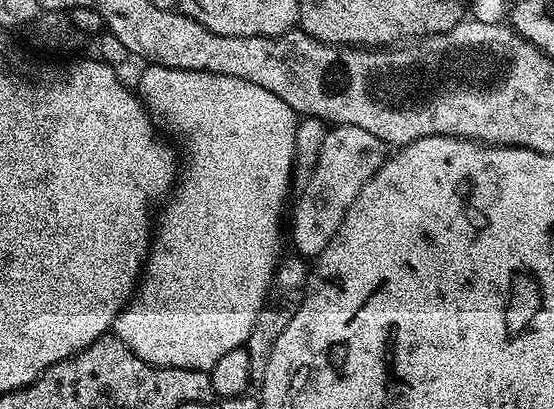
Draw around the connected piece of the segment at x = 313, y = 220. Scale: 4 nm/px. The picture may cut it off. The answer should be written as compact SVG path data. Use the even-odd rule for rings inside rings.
M332 126L325 137L325 145L321 145L321 157L317 157L317 169L313 169L313 177L309 177L303 191L299 195L299 200L295 203L295 212L289 215L289 243L296 252L304 257L318 257L325 245L333 241L337 229L341 229L341 221L345 221L345 213L353 205L357 193L366 183L375 176L377 169L389 158L388 144L381 142L373 133L365 133L365 129L356 127Z

